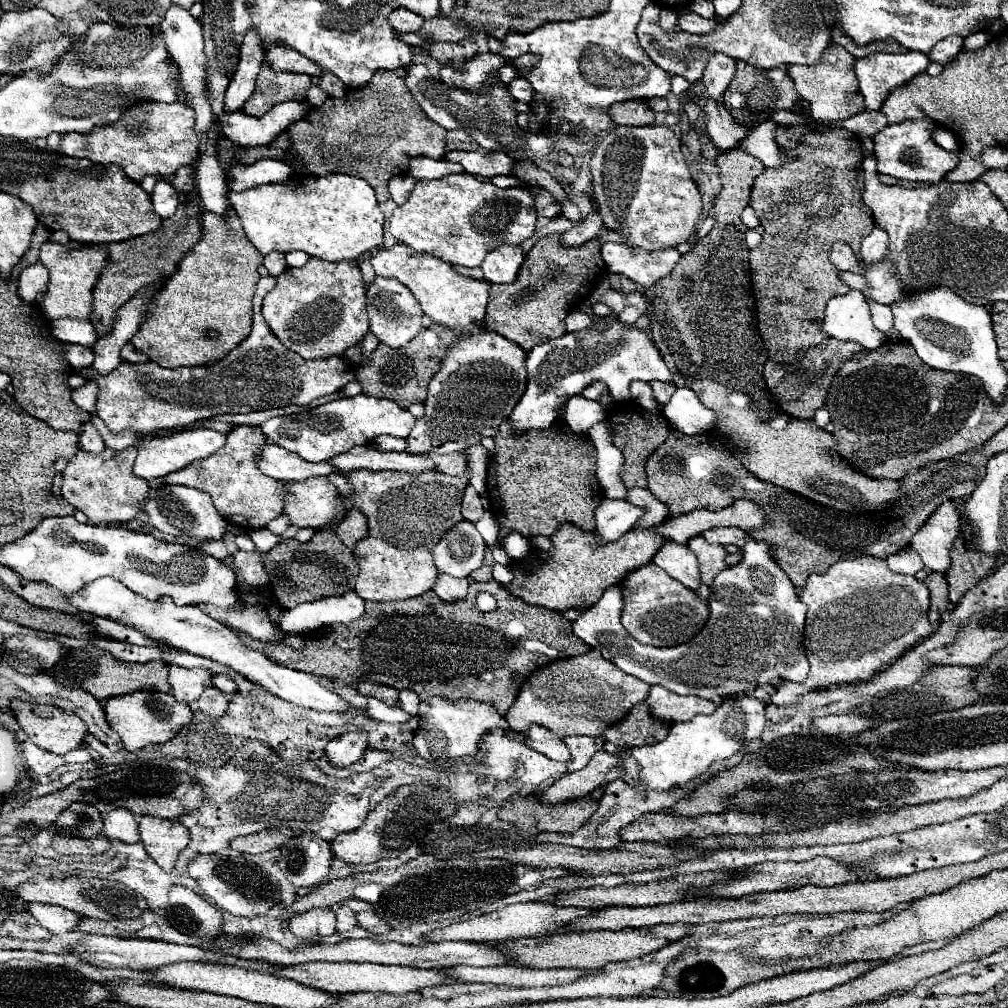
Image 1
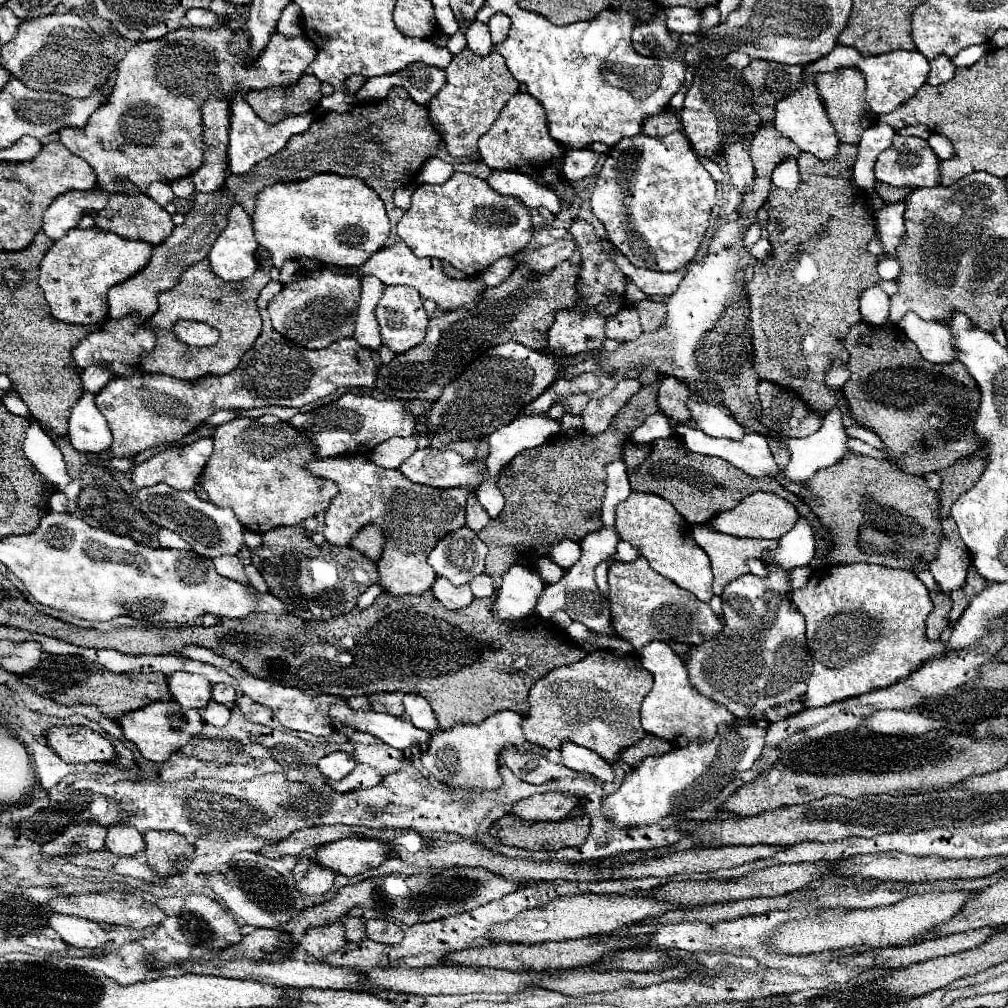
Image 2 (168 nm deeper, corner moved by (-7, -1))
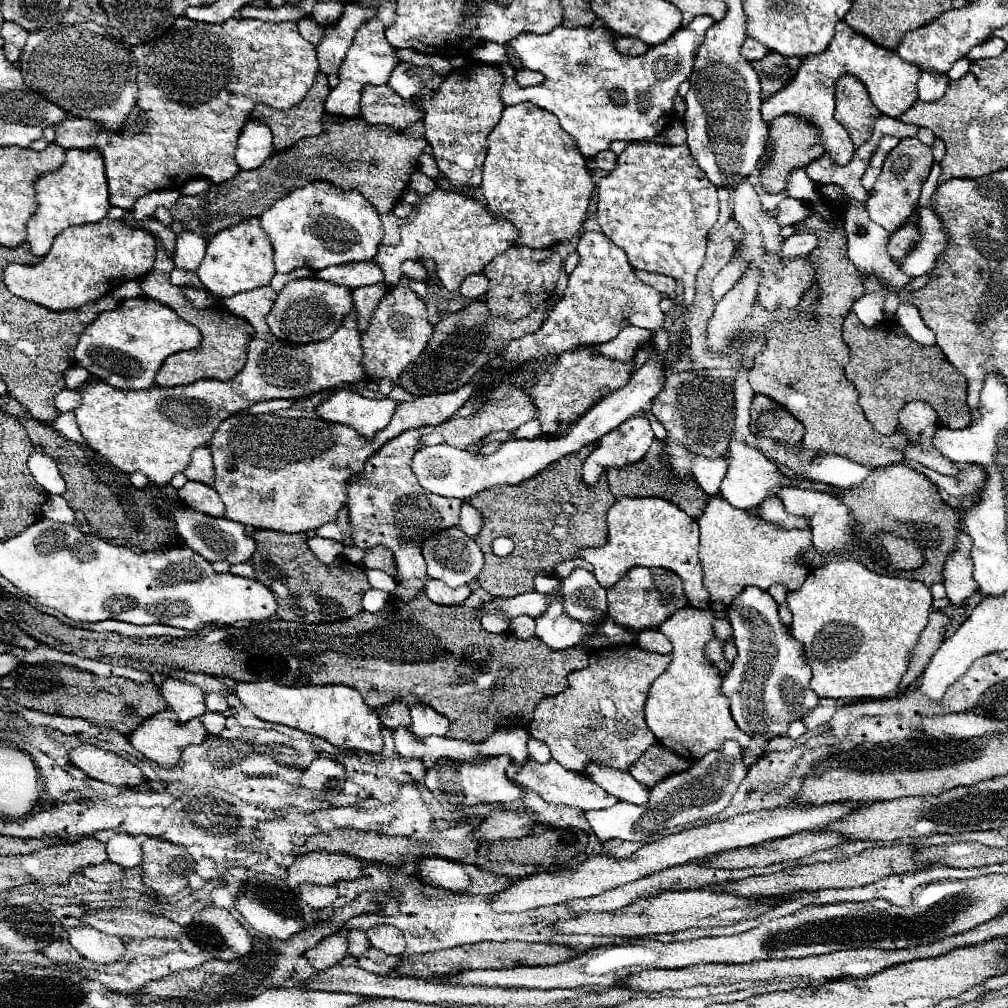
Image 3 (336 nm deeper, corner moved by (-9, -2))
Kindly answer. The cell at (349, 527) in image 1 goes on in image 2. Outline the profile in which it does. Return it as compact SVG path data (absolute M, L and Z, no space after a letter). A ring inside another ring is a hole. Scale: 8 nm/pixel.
M367 525L363 527L349 543L353 549L361 551L367 559L371 561L379 561L381 553L383 553L383 545L385 545L385 537L381 533L381 529L377 525Z

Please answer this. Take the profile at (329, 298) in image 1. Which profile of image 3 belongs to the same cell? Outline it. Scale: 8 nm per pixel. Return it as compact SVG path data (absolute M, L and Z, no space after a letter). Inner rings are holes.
M301 278L301 280L291 280L279 292L271 312L267 314L267 324L271 332L281 340L289 340L297 344L321 342L331 338L341 328L351 308L353 308L353 292L349 288L333 286L317 278Z

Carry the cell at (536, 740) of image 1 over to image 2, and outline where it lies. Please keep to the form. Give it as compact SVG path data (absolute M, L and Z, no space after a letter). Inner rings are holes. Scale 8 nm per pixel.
M563 745L561 755L563 755L563 765L567 765L569 769L593 775L605 783L611 783L615 779L613 767L591 749L577 747L577 745Z

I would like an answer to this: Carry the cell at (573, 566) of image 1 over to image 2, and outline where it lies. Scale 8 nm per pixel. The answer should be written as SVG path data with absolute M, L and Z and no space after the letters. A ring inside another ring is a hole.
M751 493L735 509L715 515L715 529L735 535L735 537L761 537L761 539L779 539L797 523L797 509L775 493Z

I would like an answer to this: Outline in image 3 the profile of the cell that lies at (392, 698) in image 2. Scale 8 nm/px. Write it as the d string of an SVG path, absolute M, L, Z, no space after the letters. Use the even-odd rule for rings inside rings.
M389 702L381 708L377 708L377 716L381 718L383 726L389 730L395 730L397 726L409 726L409 706L405 702Z

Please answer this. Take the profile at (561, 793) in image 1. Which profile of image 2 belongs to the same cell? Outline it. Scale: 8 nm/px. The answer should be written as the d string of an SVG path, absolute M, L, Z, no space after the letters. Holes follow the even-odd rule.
M543 793L517 801L511 807L511 815L519 821L539 823L539 821L561 821L571 809L579 805L579 799L567 797L563 793Z

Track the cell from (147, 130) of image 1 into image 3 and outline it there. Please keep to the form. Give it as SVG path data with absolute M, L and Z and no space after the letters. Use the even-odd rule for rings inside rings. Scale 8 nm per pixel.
M177 18L165 36L157 38L155 42L135 46L133 54L139 66L139 96L121 130L109 132L103 130L99 122L83 118L67 118L55 126L55 140L59 146L67 150L93 148L101 152L107 170L109 202L111 206L119 208L133 208L139 196L155 190L179 190L179 180L183 186L185 182L201 176L213 184L233 178L239 172L233 156L237 136L243 122L251 116L253 106L267 104L287 110L289 106L299 104L319 72L315 46L299 34L295 22L273 24L247 18L229 18L225 24L205 24L189 18Z

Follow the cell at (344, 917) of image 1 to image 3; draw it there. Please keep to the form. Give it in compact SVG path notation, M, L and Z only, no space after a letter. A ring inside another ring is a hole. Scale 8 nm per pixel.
M351 930L347 934L347 940L349 940L349 954L359 958L367 948L369 948L369 940L367 940L367 934L363 930Z

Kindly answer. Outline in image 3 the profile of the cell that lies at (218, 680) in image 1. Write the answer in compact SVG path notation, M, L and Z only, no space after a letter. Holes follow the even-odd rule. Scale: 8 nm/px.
M211 692L205 696L205 704L209 712L221 712L221 714L229 714L229 704L225 700L225 696L221 692Z

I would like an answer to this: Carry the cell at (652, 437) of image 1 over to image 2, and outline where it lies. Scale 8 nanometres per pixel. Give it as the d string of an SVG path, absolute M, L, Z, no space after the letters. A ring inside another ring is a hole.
M629 441L625 443L625 449L623 449L623 461L627 465L627 471L635 471L639 463L643 463L649 455L649 449L651 447L637 447L637 445L631 445Z

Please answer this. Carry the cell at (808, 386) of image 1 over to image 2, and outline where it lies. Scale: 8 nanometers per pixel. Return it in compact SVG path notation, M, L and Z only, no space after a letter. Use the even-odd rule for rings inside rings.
M761 381L757 385L757 395L761 401L759 421L785 437L809 437L823 423L821 415L801 405L795 393L771 381Z

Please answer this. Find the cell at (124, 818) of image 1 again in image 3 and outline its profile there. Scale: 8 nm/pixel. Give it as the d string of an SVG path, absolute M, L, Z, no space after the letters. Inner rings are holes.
M115 834L107 842L107 856L111 862L123 866L123 868L133 868L139 866L143 860L141 854L141 844L137 842L135 836L129 834Z

